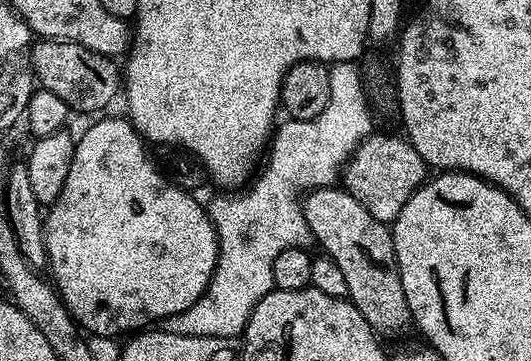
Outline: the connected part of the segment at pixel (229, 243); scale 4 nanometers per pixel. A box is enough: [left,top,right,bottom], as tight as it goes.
[160,62,376,339]

